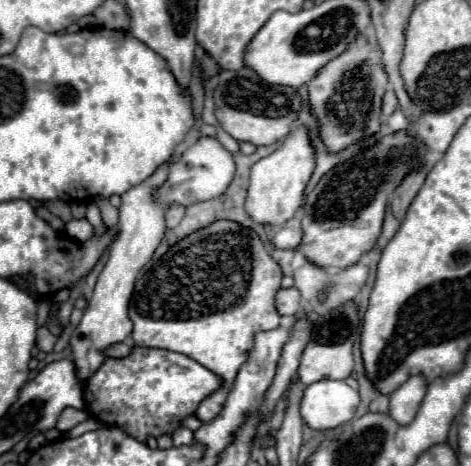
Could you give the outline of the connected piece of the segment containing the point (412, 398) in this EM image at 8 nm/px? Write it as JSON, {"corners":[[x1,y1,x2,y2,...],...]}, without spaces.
{"corners":[[421,374,409,376,393,394,391,394,391,404,389,404,389,414,399,422,399,424,409,424,427,392,427,378]]}

